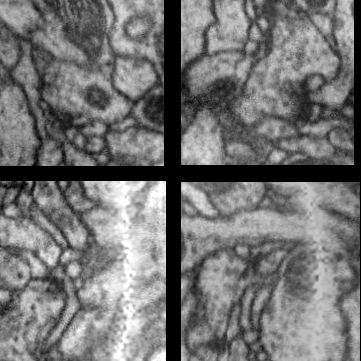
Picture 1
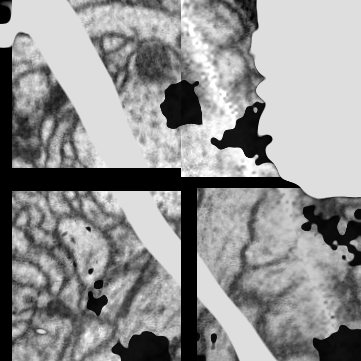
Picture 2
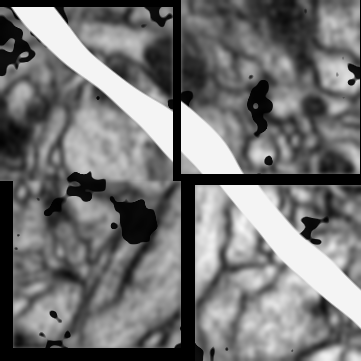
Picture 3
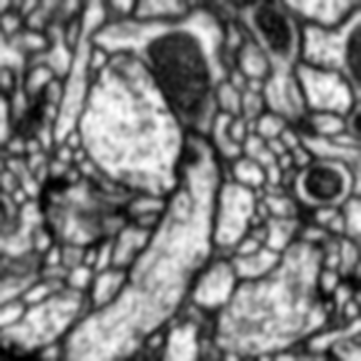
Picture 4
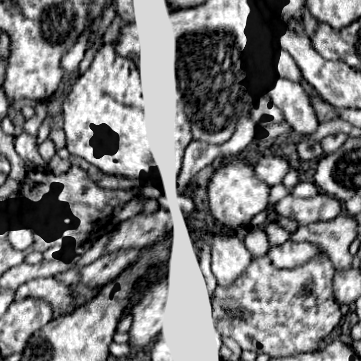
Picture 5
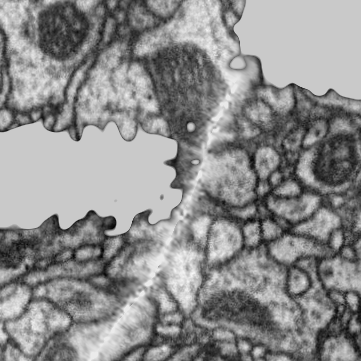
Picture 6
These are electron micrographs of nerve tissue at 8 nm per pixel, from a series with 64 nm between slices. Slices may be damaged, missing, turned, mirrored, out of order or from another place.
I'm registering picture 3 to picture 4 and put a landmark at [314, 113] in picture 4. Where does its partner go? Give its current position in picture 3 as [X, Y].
[325, 93]

